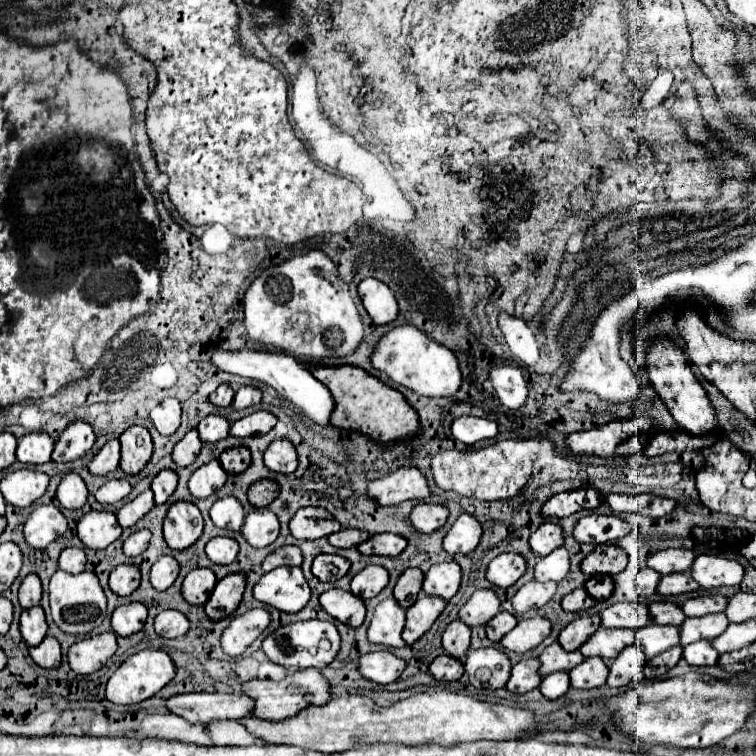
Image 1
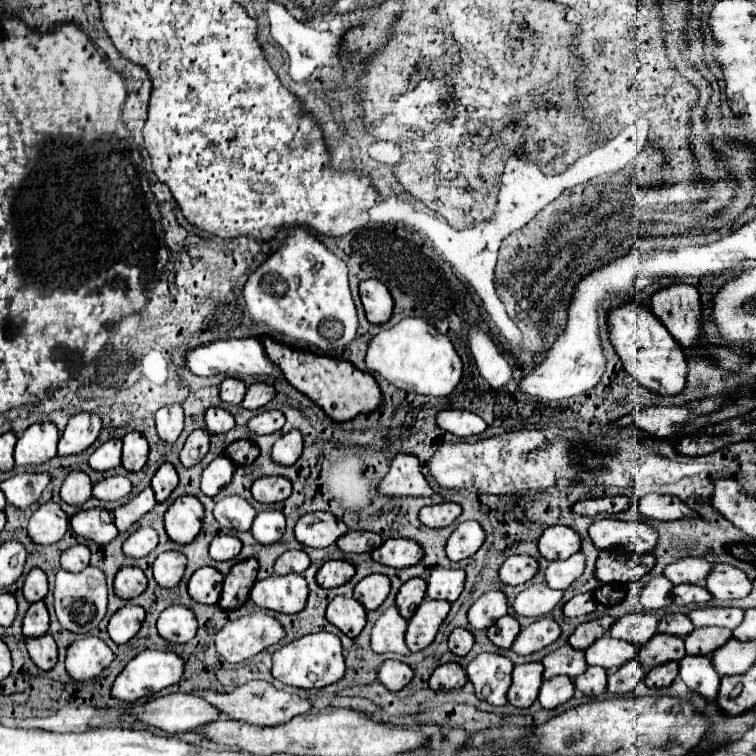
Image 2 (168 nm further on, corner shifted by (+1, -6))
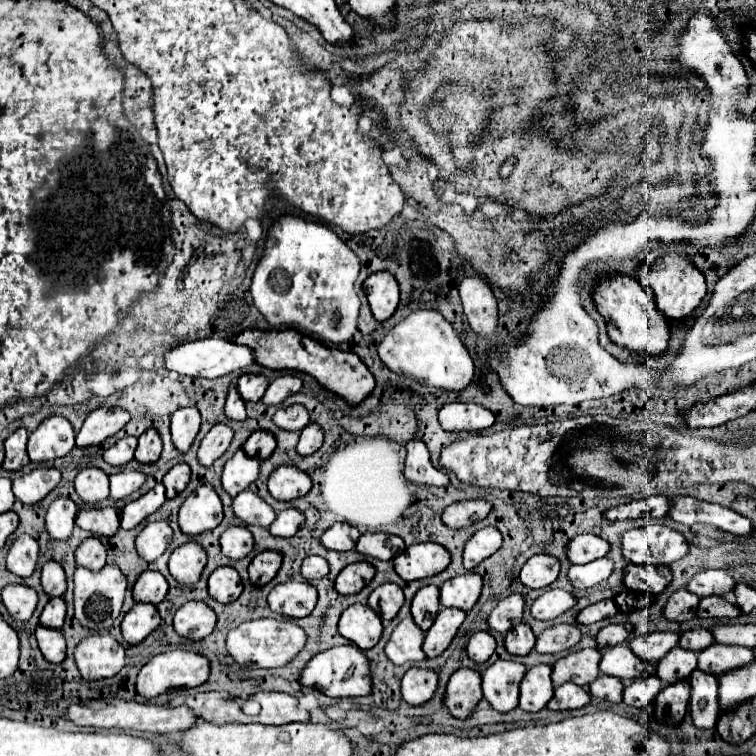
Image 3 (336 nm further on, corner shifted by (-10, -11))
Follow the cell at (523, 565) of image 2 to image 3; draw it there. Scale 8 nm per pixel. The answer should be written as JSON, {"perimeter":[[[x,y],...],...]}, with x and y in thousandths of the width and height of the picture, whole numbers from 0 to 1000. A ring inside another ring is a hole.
{"perimeter":[[[706,734],[701,737],[690,755],[688,769],[701,779],[717,779],[730,774],[738,766],[741,758],[741,742],[730,734]]]}

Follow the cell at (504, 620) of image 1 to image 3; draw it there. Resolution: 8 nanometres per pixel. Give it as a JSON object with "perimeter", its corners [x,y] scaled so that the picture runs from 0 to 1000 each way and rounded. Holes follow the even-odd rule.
{"perimeter":[[[688,824],[669,837],[669,861],[675,866],[698,866],[706,851],[709,851],[709,843],[696,824]]]}

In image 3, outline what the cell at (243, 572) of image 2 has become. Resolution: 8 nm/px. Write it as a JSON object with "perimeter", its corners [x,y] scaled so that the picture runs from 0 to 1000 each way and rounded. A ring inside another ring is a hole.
{"perimeter":[[[349,729],[349,731],[341,731],[331,750],[328,750],[328,758],[331,758],[331,769],[339,774],[339,776],[347,776],[352,774],[354,769],[362,766],[362,761],[368,758],[373,747],[373,731],[368,729]]]}

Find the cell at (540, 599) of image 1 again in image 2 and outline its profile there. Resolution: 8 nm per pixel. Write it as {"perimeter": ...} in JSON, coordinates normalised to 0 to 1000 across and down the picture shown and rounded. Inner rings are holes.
{"perimeter":[[[705,772],[694,778],[679,796],[679,804],[687,815],[721,815],[742,794],[745,780],[731,780],[724,772]]]}

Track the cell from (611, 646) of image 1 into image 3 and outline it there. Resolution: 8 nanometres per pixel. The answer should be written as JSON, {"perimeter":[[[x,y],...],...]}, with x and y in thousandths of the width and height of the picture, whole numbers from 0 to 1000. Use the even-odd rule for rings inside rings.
{"perimeter":[[[812,853],[799,864],[794,888],[823,901],[839,901],[849,893],[868,893],[868,880],[841,872],[841,866],[828,853]]]}

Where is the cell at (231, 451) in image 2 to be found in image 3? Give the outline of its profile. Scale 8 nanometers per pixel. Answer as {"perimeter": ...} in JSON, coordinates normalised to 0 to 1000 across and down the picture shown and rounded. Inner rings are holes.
{"perimeter":[[[336,570],[323,586],[323,597],[328,602],[339,602],[341,607],[354,607],[365,594],[365,581],[357,570]]]}

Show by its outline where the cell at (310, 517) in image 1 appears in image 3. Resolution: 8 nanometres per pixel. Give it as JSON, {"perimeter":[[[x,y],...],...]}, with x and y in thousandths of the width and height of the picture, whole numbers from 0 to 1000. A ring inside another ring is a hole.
{"perimeter":[[[444,692],[442,697],[437,697],[429,708],[426,708],[426,718],[431,726],[442,726],[442,729],[463,729],[471,724],[476,705],[471,697],[460,694],[460,692]]]}

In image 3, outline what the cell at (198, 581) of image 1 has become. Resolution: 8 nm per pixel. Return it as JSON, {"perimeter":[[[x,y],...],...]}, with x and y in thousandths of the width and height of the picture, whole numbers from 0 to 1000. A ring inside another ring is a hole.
{"perimeter":[[[288,750],[275,766],[278,787],[291,798],[312,795],[320,784],[320,769],[310,750]]]}

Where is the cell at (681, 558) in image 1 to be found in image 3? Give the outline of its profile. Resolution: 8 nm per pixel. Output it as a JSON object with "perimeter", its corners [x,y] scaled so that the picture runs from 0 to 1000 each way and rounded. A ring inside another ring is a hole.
{"perimeter":[[[952,753],[929,755],[910,769],[910,782],[923,790],[958,787],[971,782],[971,776],[974,776],[974,769],[960,755],[952,755]]]}

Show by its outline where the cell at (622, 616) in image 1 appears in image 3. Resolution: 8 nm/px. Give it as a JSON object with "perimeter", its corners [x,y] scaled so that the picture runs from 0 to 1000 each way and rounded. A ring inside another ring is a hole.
{"perimeter":[[[857,837],[833,848],[833,858],[857,877],[870,877],[899,848],[897,837]]]}

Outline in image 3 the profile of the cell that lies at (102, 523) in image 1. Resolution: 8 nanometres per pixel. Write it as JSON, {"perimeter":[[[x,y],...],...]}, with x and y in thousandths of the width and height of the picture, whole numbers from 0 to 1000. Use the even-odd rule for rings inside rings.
{"perimeter":[[[153,671],[140,673],[108,673],[101,681],[101,694],[106,700],[114,700],[124,708],[146,710],[159,697],[159,676]]]}

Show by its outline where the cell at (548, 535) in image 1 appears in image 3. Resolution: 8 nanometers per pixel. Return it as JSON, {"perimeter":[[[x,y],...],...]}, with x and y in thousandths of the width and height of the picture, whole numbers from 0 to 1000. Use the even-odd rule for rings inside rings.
{"perimeter":[[[765,708],[751,718],[751,739],[757,745],[780,745],[786,739],[802,737],[807,731],[807,718],[791,708]]]}

